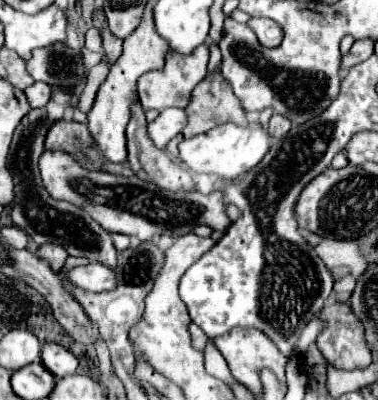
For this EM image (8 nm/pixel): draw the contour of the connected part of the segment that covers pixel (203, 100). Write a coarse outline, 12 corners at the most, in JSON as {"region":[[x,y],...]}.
{"region":[[220,73],[194,87],[186,129],[166,145],[178,159],[184,139],[228,121],[246,121]]}

